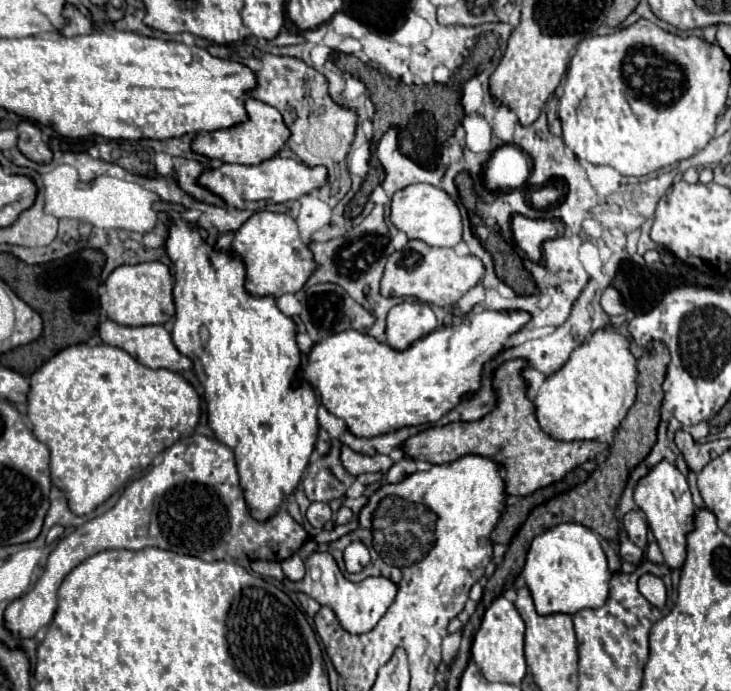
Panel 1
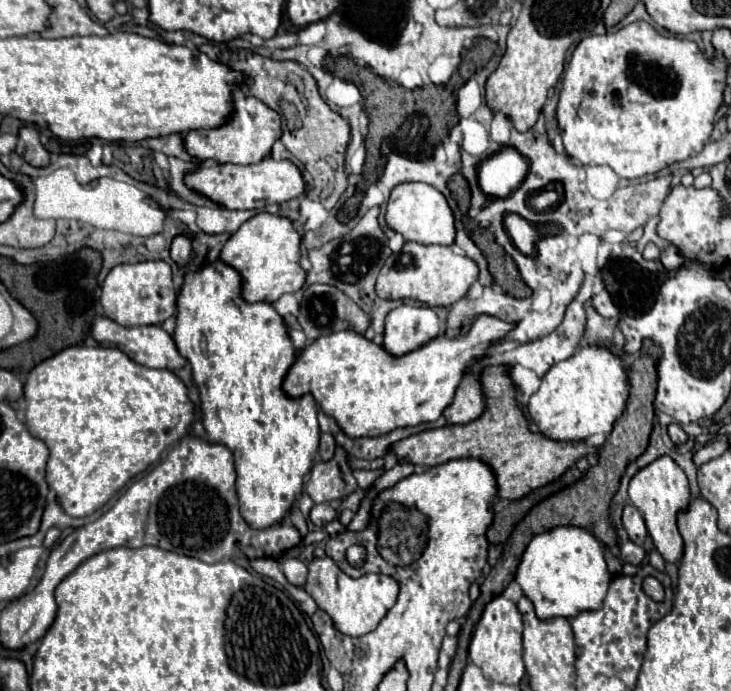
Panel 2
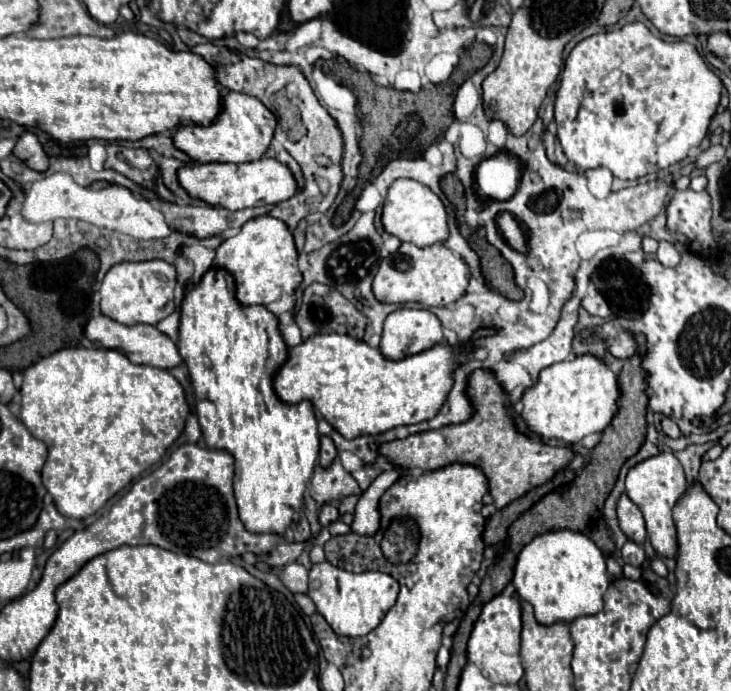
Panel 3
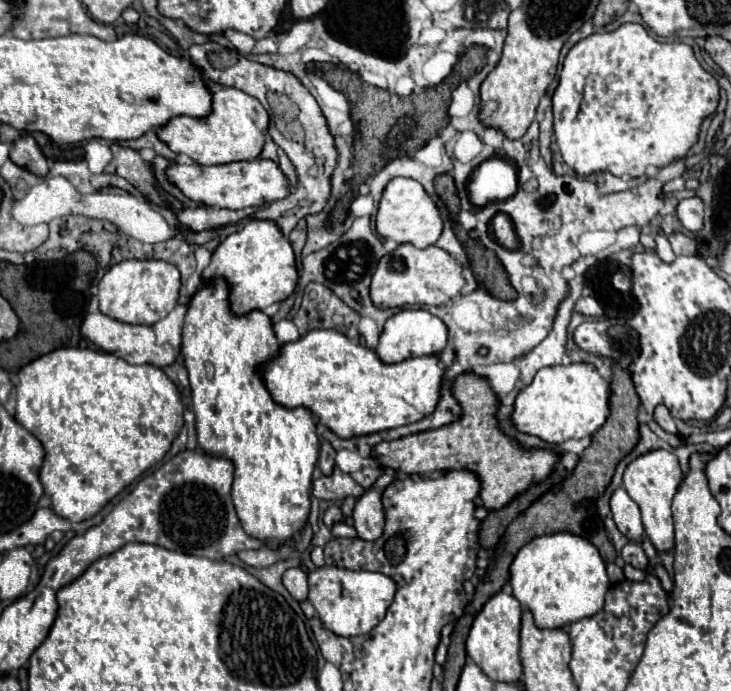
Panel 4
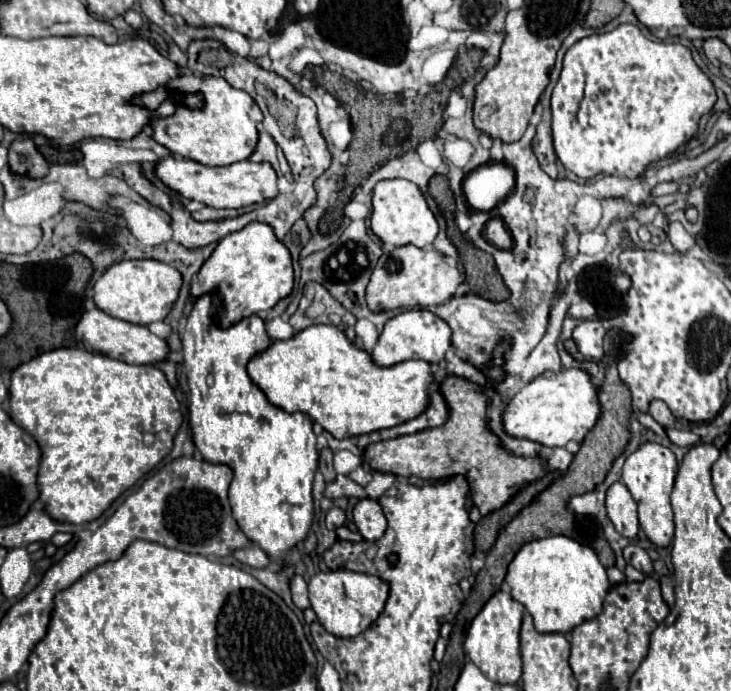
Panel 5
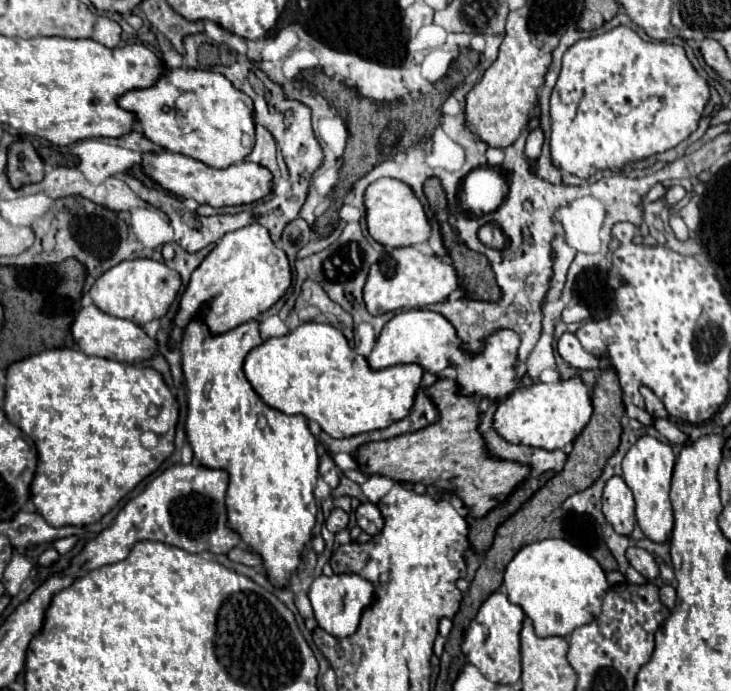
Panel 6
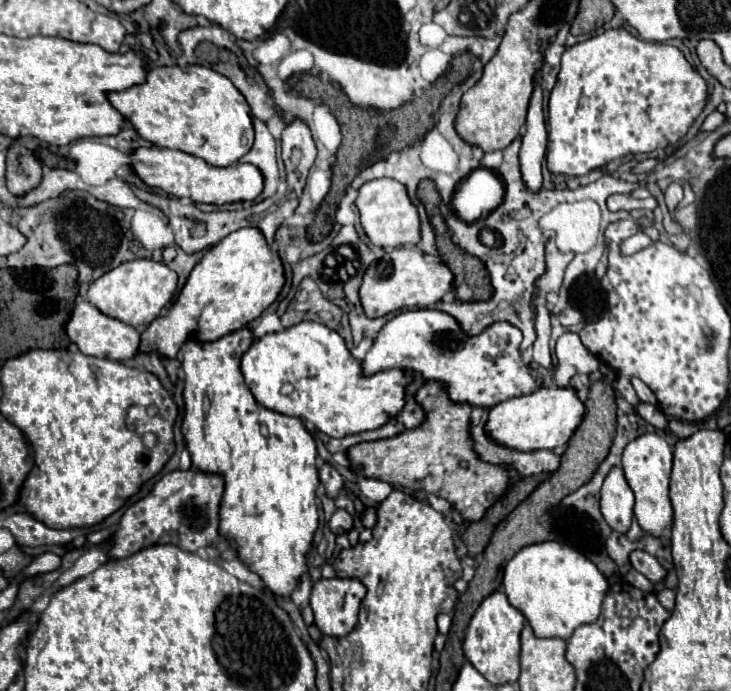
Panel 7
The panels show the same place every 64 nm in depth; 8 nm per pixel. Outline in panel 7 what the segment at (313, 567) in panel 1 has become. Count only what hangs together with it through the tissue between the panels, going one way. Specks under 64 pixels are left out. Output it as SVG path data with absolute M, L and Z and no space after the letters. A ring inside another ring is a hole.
M320 578L314 582L310 606L320 632L326 636L346 636L352 632L364 596L366 588L356 578Z

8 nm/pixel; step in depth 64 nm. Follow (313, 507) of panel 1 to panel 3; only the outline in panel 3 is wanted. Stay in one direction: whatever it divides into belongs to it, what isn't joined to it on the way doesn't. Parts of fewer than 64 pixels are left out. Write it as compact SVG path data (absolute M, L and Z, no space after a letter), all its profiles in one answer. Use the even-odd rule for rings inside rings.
M332 504L320 506L320 510L318 510L318 522L320 522L322 528L326 528L330 522L334 522L338 518L340 518L340 514L338 514L338 510Z

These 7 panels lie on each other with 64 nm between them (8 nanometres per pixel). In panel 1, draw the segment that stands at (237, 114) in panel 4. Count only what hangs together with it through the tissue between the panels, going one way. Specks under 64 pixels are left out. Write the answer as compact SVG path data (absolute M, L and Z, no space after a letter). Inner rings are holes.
M254 98L246 100L246 112L248 112L248 122L244 124L236 124L226 130L196 134L192 150L206 158L218 158L220 162L232 162L232 164L260 164L264 160L274 158L288 144L290 138L288 126L284 124L280 112Z

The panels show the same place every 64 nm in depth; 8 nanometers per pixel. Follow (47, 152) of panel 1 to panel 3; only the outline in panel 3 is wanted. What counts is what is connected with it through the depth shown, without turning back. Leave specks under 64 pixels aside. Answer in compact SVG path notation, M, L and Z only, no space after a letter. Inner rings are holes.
M26 130L26 132L18 138L18 142L16 142L12 154L14 154L16 158L20 158L22 162L26 162L32 170L44 172L44 170L48 168L48 156L46 156L42 144L38 142L36 134L30 132L30 130Z

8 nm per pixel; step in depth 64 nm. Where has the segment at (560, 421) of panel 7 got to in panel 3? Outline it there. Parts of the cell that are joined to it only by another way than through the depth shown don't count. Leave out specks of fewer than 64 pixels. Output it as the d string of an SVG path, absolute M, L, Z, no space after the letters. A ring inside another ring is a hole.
M590 352L552 364L540 372L536 386L524 392L522 418L528 428L544 440L566 444L576 444L592 432L604 432L612 422L612 416L616 416L616 396L620 396L616 376L618 374L612 372L608 364Z

